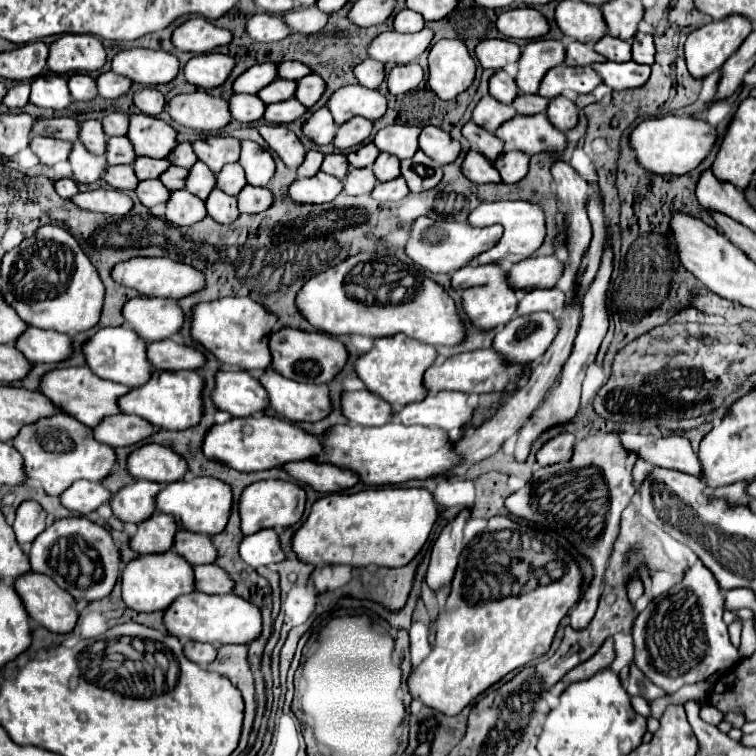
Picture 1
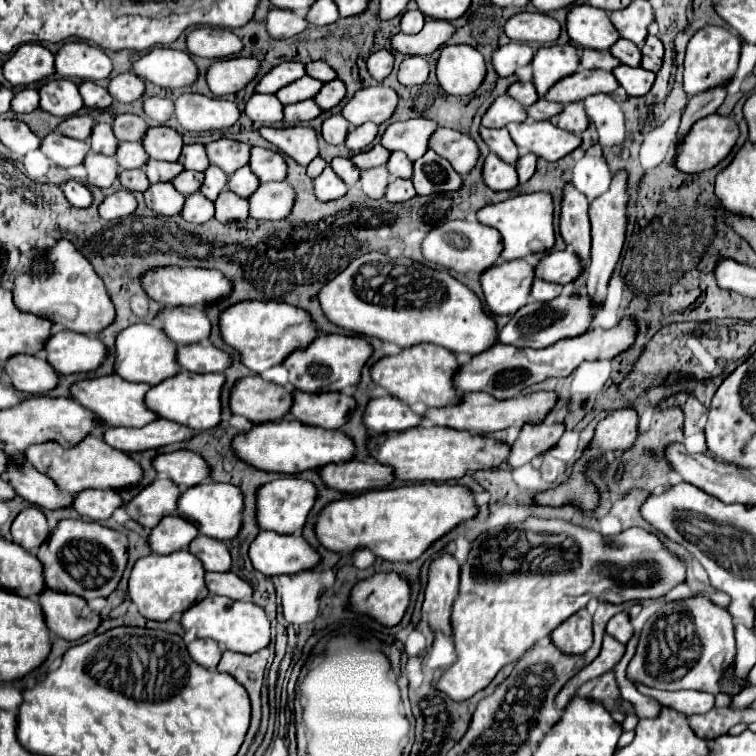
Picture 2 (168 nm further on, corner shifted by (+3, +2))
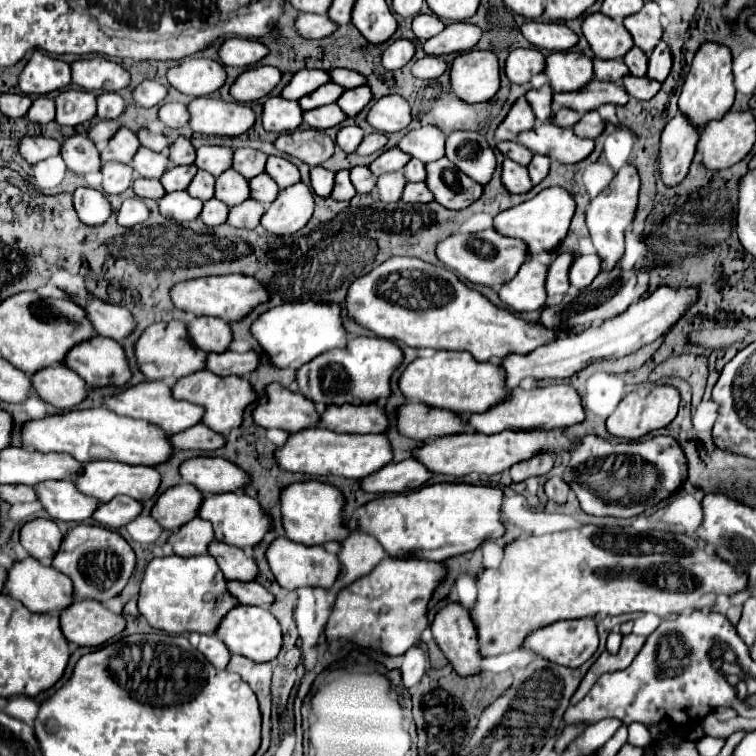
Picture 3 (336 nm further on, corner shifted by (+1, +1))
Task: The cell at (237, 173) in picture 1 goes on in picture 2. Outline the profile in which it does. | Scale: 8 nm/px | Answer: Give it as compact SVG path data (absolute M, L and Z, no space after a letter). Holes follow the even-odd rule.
M243 168L239 172L235 172L231 178L229 178L229 190L239 194L241 198L249 198L257 188L259 188L259 178L251 172L251 168Z

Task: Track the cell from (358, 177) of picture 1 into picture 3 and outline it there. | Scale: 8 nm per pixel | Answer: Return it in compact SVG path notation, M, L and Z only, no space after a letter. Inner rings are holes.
M403 171L387 173L385 177L379 177L379 179L377 179L377 189L375 189L375 191L377 191L377 195L381 197L381 201L385 201L385 203L399 201L405 183L407 183L407 181L405 181L405 177L403 177Z

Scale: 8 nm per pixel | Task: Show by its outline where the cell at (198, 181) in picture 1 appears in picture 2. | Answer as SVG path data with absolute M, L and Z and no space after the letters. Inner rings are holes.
M211 166L205 170L205 182L203 182L203 188L201 188L201 194L205 194L209 200L217 200L217 196L227 190L227 182L229 182L229 176L217 168L217 166Z

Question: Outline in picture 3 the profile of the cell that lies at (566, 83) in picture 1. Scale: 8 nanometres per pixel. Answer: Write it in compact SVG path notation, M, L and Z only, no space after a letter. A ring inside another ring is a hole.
M589 81L589 85L569 91L569 93L555 93L553 95L553 105L555 107L569 107L577 113L587 113L591 109L597 109L603 103L613 103L613 105L625 105L629 101L629 95L625 93L625 87L613 81Z

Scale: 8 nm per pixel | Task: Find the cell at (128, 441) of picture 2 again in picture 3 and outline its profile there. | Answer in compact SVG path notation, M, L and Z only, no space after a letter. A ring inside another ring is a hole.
M203 423L193 425L193 429L185 429L181 433L167 435L169 443L175 445L175 449L219 449L225 443L225 437L221 433L211 431Z

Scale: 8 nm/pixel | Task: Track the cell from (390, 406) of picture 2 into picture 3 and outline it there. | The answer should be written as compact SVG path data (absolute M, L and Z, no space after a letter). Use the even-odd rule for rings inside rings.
M403 403L395 409L395 417L399 433L415 441L465 431L465 421L461 415L445 409L433 409L423 403Z

